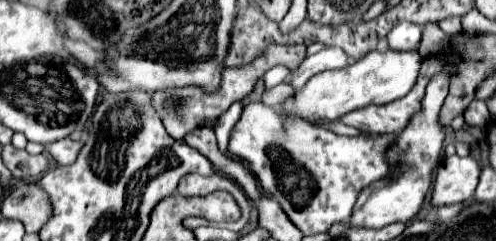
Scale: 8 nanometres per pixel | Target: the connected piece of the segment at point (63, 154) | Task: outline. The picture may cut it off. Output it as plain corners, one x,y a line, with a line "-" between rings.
61,139
45,147
45,151
59,163
59,165
73,165
77,161
77,155
85,141
71,141
71,139

